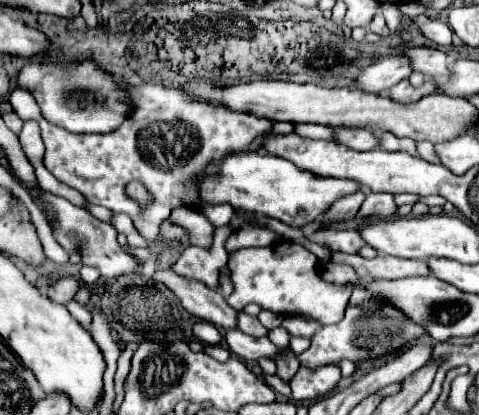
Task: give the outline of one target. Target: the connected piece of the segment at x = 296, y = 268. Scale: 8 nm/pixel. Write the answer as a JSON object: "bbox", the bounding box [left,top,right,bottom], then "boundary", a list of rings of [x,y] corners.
{"bbox":[226,241,352,325],"boundary":[[[278,241],[268,247],[248,247],[232,251],[228,257],[234,291],[226,299],[230,307],[242,311],[248,303],[256,303],[278,315],[308,315],[322,325],[340,323],[352,295],[350,289],[326,281],[318,271],[318,257],[300,243]]]}

